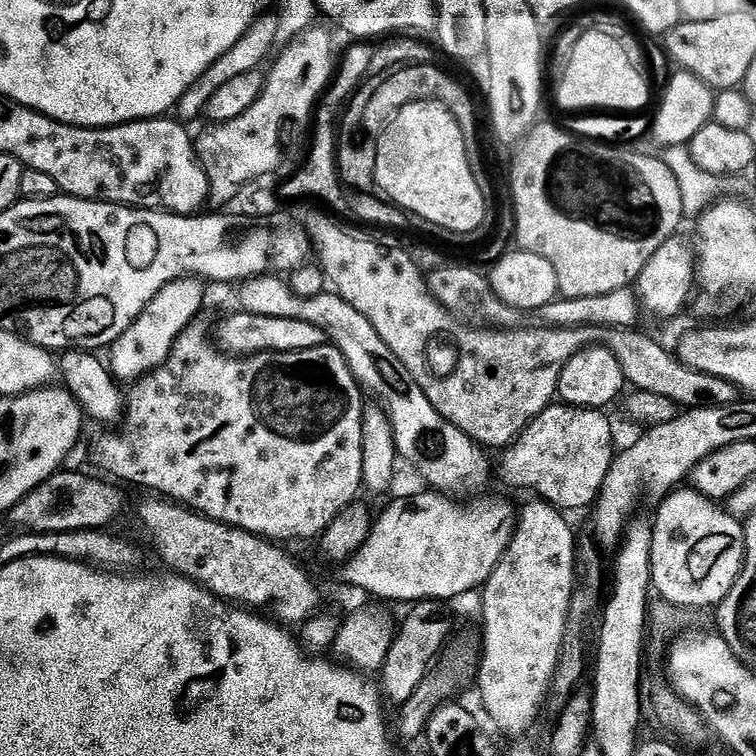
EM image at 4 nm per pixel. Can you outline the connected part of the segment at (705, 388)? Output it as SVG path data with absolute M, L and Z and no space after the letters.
M613 331L610 341L612 351L620 358L624 379L635 391L662 394L662 398L670 398L684 410L725 408L741 399L742 393L736 385L717 376L711 376L708 372L699 372L697 368L689 368L679 355L671 356L662 345L636 331Z

